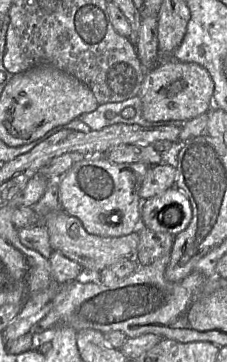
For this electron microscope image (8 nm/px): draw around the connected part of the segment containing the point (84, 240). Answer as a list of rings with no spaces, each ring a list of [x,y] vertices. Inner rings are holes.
[[[62,208],[48,213],[39,224],[43,224],[49,234],[53,251],[59,251],[67,258],[78,263],[83,271],[97,279],[101,272],[122,259],[134,259],[139,243],[138,232],[128,236],[103,238],[89,234],[81,221],[66,213]]]

